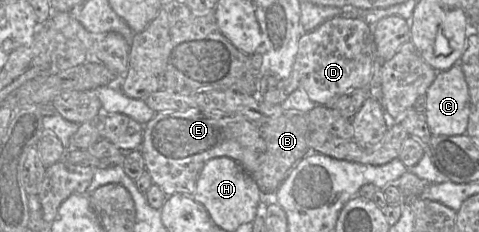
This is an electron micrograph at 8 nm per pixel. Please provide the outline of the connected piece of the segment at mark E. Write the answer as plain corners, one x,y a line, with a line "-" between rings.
194,107
156,112
144,125
139,150
153,183
167,197
175,193
193,196
198,175
208,160
228,157
238,162
244,170
245,167
254,168
254,162
265,151
265,141
259,132
259,126
243,116

